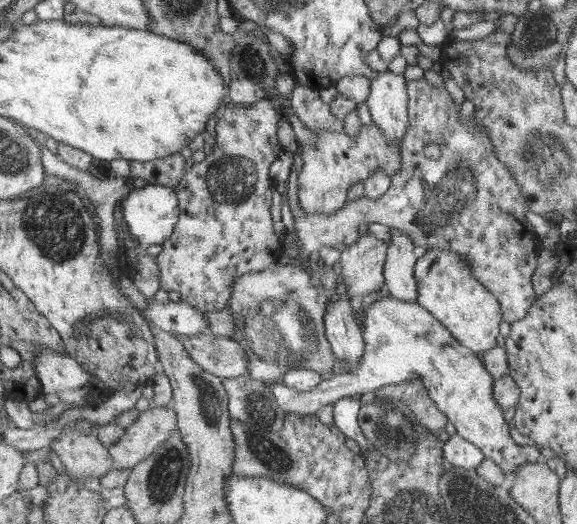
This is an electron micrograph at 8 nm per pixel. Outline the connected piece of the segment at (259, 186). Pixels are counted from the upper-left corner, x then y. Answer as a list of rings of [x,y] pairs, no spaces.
[[[267,99],[249,105],[229,102],[226,108],[220,112],[219,121],[216,125],[216,145],[213,147],[213,152],[206,156],[202,162],[195,163],[175,187],[180,206],[180,221],[176,225],[174,234],[169,241],[163,244],[162,251],[155,257],[160,266],[160,284],[163,290],[168,293],[178,291],[182,295],[183,302],[197,306],[205,312],[221,312],[231,308],[234,315],[237,315],[235,313],[234,290],[237,289],[236,283],[243,279],[245,273],[261,272],[281,260],[277,257],[277,252],[275,252],[281,249],[281,243],[279,243],[280,237],[277,237],[277,233],[273,229],[273,186],[275,186],[276,182],[270,173],[270,169],[272,163],[283,150],[283,146],[280,144],[279,122],[284,116],[277,113],[273,103]]]

